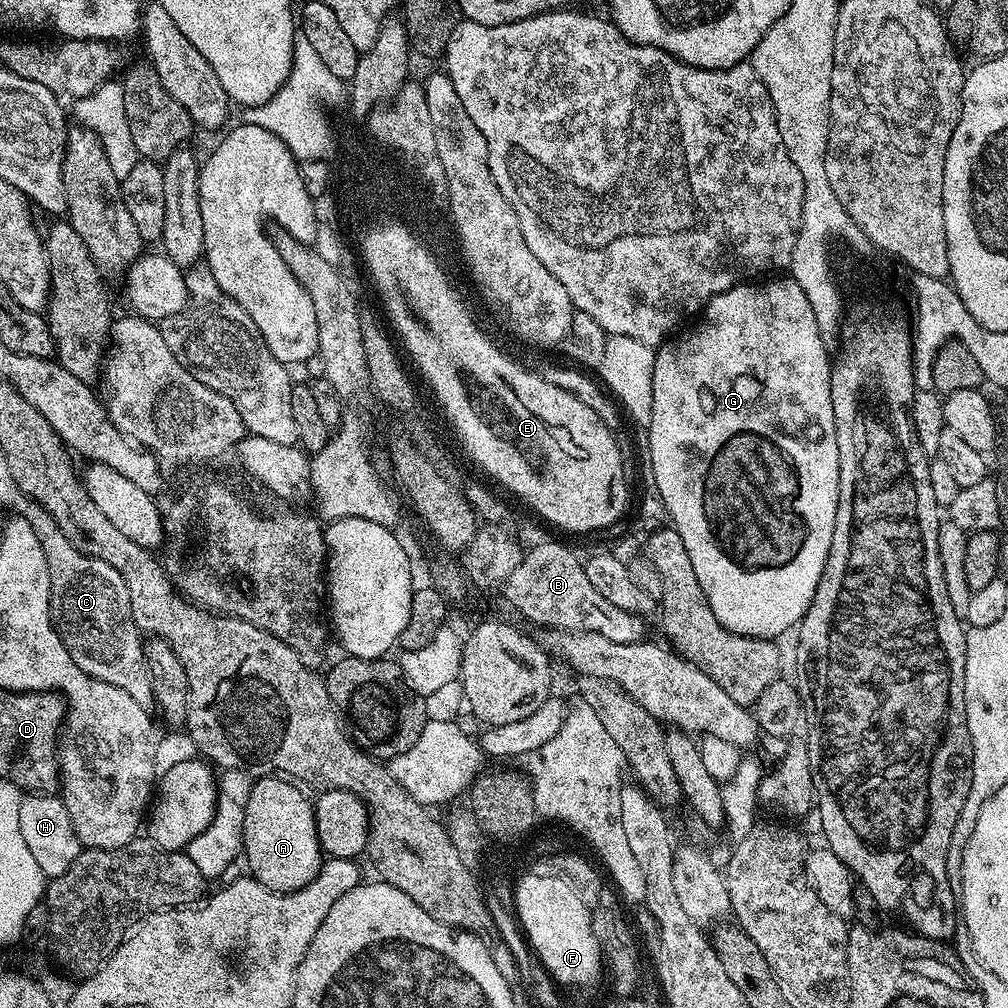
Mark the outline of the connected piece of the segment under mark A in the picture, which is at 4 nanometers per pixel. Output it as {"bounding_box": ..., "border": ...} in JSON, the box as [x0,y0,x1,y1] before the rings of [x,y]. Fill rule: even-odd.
{"bounding_box":[242,774,324,892],"border":[[[274,774],[263,776],[266,777],[253,781],[250,798],[244,806],[242,856],[243,859],[246,858],[251,877],[260,884],[275,892],[296,892],[314,880],[324,861],[323,848],[317,838],[315,807],[311,799],[308,800],[293,781]]]}

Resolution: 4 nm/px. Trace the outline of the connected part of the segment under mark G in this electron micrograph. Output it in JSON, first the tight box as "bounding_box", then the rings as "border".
{"bounding_box":[646,278,840,638],"border":[[[768,278],[763,282],[741,282],[734,285],[730,290],[719,292],[717,296],[713,296],[704,305],[702,309],[704,321],[697,328],[692,328],[689,332],[681,331],[656,348],[656,357],[654,358],[654,410],[646,429],[648,456],[652,459],[653,482],[651,483],[660,493],[662,502],[665,503],[667,519],[670,521],[671,527],[675,528],[682,538],[682,546],[686,546],[686,554],[690,554],[690,563],[694,565],[694,574],[698,578],[698,586],[702,586],[702,594],[706,594],[706,602],[710,602],[710,610],[714,610],[714,618],[718,618],[718,622],[722,622],[722,626],[726,626],[726,630],[730,630],[734,634],[763,636],[765,638],[775,638],[782,634],[788,626],[799,625],[800,621],[804,619],[806,610],[812,605],[814,590],[822,578],[822,570],[826,566],[826,558],[830,554],[830,538],[834,538],[834,518],[838,514],[838,478],[840,477],[840,471],[838,470],[838,438],[834,426],[834,402],[830,402],[830,378],[832,377],[833,361],[828,360],[828,348],[824,345],[827,343],[825,337],[820,335],[818,322],[814,318],[813,299],[806,294],[806,290],[802,290],[802,286],[798,286],[796,280],[791,278],[776,279],[780,278]]]}

